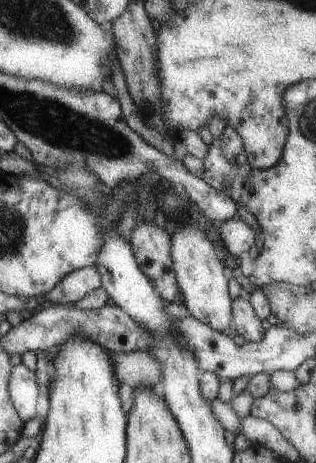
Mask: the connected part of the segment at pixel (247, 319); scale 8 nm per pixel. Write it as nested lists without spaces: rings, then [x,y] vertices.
[[[238,296],[233,302],[233,315],[235,316],[233,325],[246,342],[257,342],[263,339],[267,329],[262,325],[263,320],[257,317],[250,300]]]

